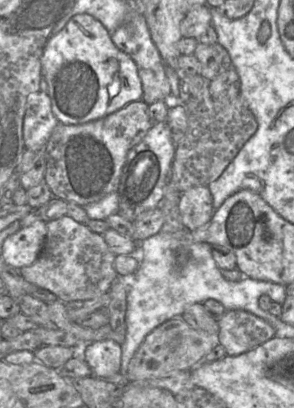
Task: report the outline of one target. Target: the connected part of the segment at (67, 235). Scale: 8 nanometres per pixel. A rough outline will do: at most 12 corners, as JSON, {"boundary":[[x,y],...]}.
{"boundary":[[65,215],[46,223],[42,251],[19,269],[69,303],[118,277],[102,235]]}

